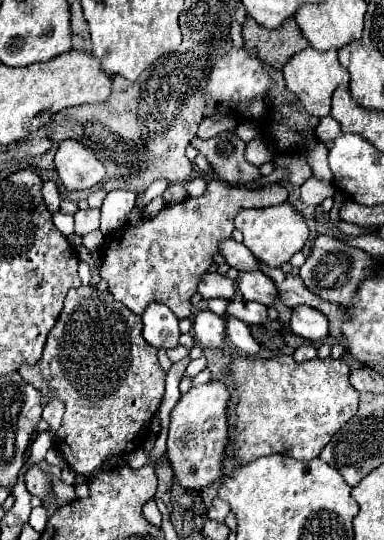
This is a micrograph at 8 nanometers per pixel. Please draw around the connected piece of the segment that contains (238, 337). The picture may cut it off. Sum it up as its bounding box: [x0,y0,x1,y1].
[227,319,259,357]

